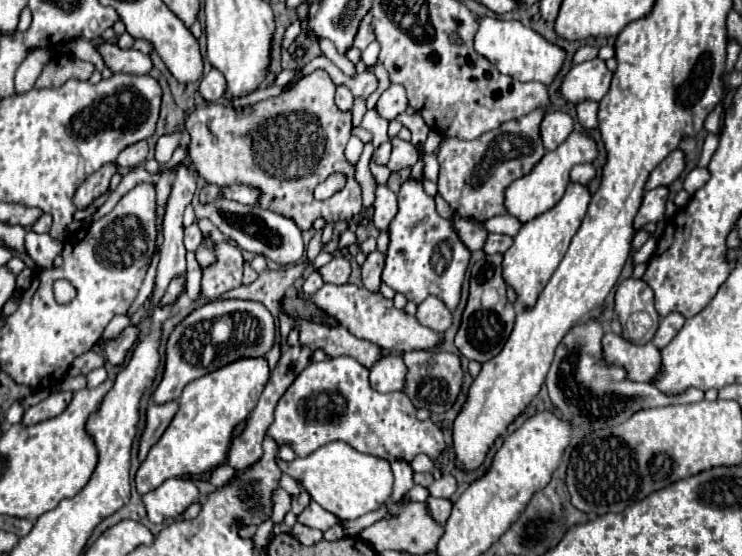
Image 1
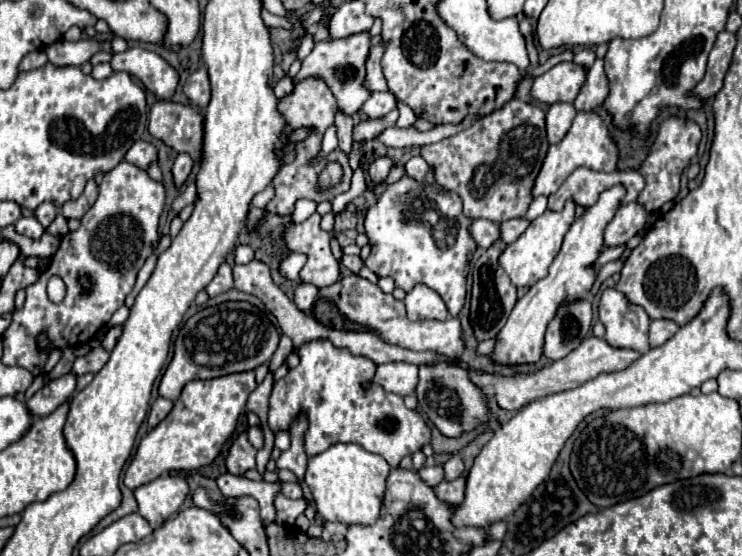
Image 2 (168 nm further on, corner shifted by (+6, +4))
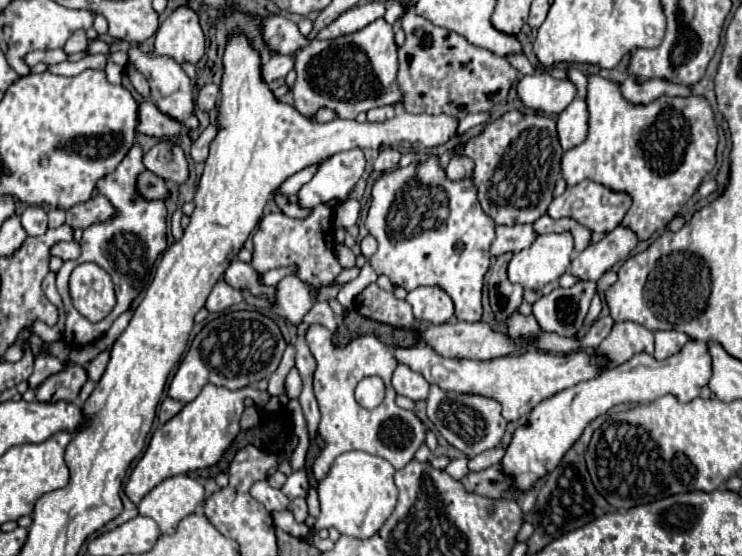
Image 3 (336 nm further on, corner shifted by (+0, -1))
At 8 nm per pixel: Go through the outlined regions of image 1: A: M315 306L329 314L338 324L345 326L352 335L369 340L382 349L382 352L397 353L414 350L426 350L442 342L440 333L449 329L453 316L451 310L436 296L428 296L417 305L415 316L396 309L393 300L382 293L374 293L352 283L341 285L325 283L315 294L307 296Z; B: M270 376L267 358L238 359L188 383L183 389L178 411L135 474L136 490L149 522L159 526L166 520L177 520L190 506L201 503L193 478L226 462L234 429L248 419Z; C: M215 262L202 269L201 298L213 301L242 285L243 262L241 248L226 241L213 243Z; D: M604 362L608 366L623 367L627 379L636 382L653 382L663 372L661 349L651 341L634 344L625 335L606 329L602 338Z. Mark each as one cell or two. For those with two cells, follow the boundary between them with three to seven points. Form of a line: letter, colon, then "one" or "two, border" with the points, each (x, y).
A: two, border (415, 316), (422, 325), (439, 333)
B: two, border (192, 478), (188, 476), (169, 477), (154, 489), (147, 491), (141, 496)
C: one
D: one

